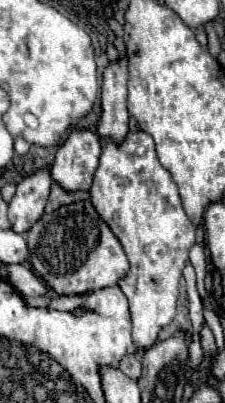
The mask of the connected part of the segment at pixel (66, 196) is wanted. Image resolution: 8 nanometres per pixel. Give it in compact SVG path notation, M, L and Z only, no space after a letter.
M53 183L45 211L51 213L51 211L59 209L61 205L71 205L71 203L75 203L75 201L87 201L87 199L89 199L89 193L83 193L83 191L79 191L79 193L69 193L69 191L61 189L57 183Z

